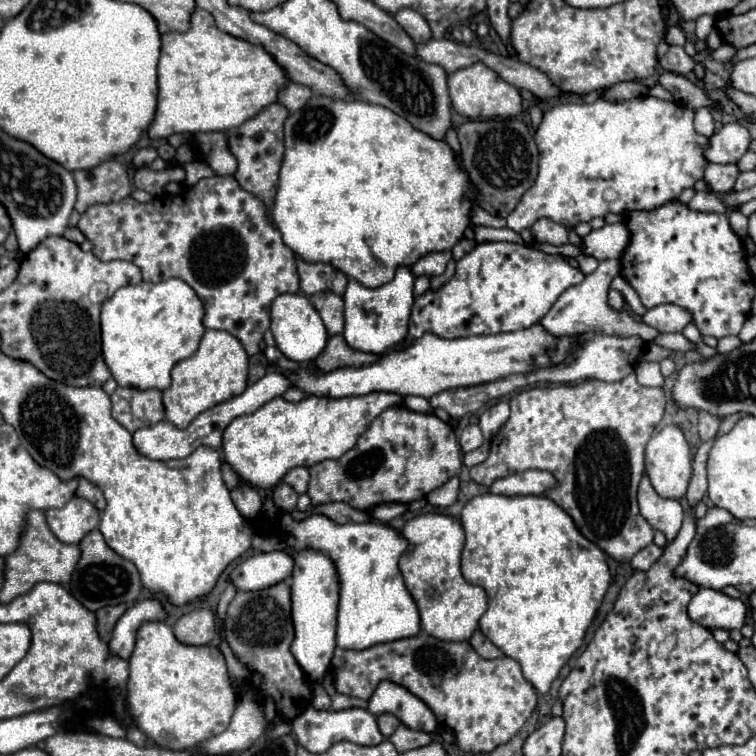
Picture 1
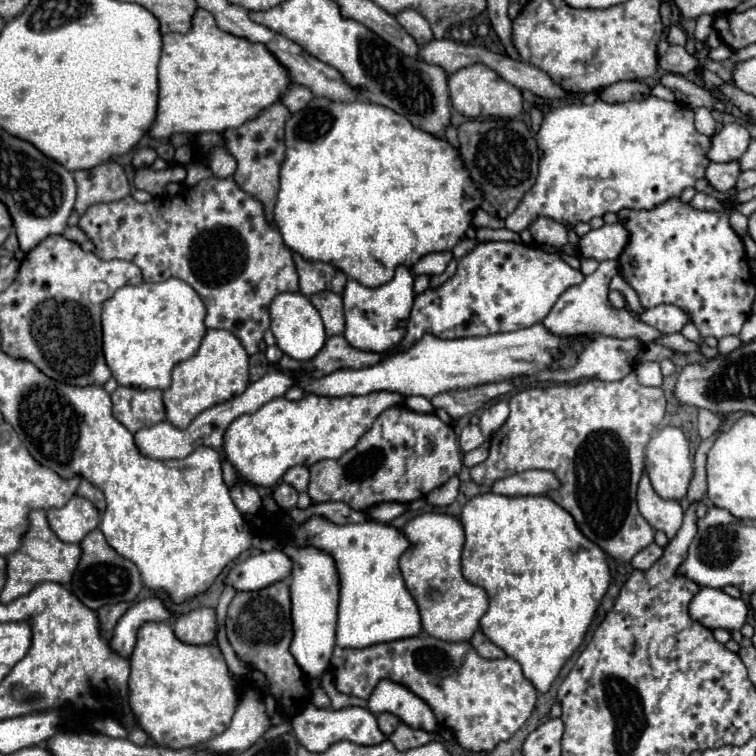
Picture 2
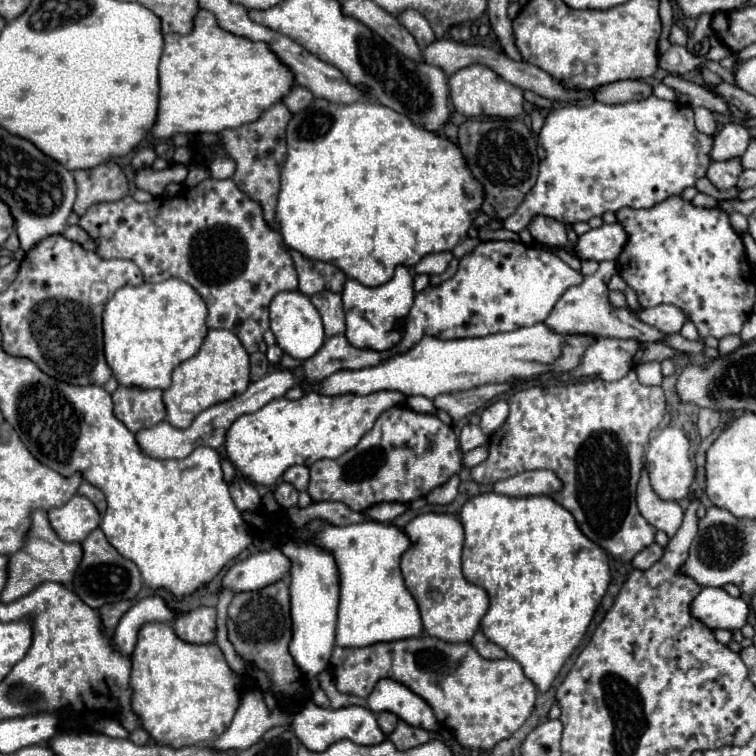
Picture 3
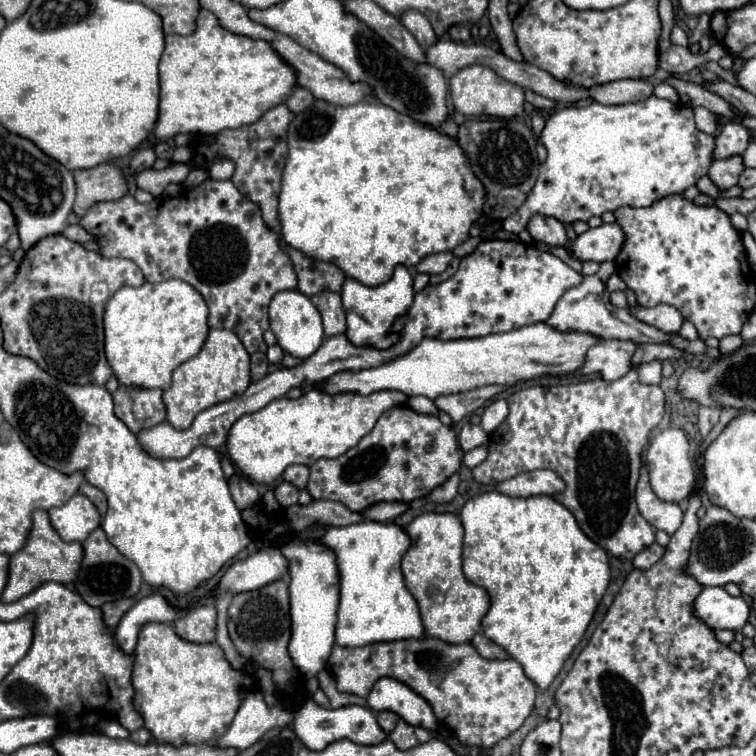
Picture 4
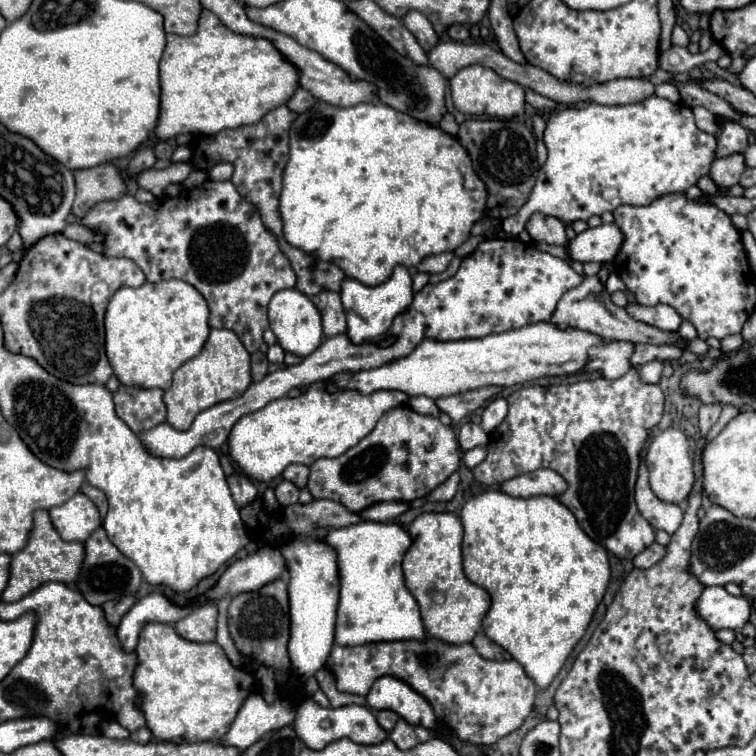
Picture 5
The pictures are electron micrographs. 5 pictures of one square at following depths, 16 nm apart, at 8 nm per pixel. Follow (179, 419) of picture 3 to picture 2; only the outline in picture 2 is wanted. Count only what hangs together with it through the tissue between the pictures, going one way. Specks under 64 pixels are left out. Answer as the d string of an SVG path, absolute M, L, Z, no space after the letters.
M206 330L198 352L176 364L172 370L172 386L164 390L166 420L176 428L188 428L188 424L204 410L240 396L248 386L248 354L228 330Z

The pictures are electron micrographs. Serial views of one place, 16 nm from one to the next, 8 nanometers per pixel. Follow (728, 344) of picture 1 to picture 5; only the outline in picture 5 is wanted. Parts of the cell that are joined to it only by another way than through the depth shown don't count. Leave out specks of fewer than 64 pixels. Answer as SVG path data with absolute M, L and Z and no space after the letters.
M736 334L736 336L726 336L726 338L720 340L720 350L722 350L724 354L730 354L730 352L742 348L742 346L744 346L744 340L742 340L740 334Z

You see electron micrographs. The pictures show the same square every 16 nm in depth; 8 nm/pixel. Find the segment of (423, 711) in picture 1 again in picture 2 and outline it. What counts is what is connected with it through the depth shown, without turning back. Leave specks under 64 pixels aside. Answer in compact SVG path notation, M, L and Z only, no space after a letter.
M382 680L376 686L368 700L368 710L372 714L390 712L410 728L420 728L426 732L434 732L438 726L428 704L420 700L416 694L412 694L408 688L392 680Z

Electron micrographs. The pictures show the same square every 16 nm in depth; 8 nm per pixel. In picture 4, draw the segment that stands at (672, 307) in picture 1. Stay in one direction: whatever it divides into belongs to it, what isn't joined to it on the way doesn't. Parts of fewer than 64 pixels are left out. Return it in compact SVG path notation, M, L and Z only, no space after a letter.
M658 304L654 308L642 308L642 306L628 308L628 312L632 316L636 316L638 320L642 320L642 322L646 322L646 324L650 324L650 326L666 332L666 334L676 334L680 330L682 322L686 320L678 312L678 308L668 306L668 304Z

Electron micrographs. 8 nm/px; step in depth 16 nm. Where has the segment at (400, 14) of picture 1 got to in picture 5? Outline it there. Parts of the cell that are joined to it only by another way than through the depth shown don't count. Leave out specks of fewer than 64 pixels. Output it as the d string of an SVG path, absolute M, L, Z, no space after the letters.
M410 10L410 12L406 12L406 14L402 16L402 22L404 22L404 26L414 34L414 38L418 40L418 44L420 44L424 50L428 50L428 48L432 48L432 44L436 44L438 36L436 36L430 20L428 20L424 14L420 14L420 12L416 12L416 10Z

